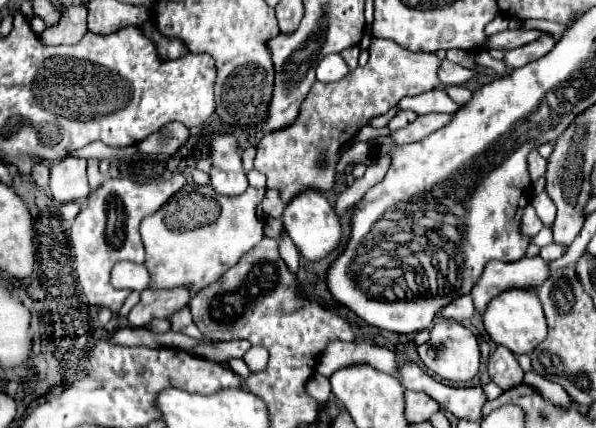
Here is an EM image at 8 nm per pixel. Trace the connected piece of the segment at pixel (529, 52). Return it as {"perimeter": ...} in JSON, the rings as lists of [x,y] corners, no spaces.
{"perimeter":[[[545,33],[545,35],[541,35],[539,39],[531,41],[529,45],[523,45],[523,47],[519,47],[519,49],[515,49],[515,51],[505,53],[505,63],[507,63],[507,67],[511,67],[511,69],[523,67],[523,65],[527,65],[527,63],[531,63],[531,61],[541,59],[545,53],[549,53],[549,51],[553,49],[555,43],[557,43],[557,39],[555,39],[551,33]]]}

